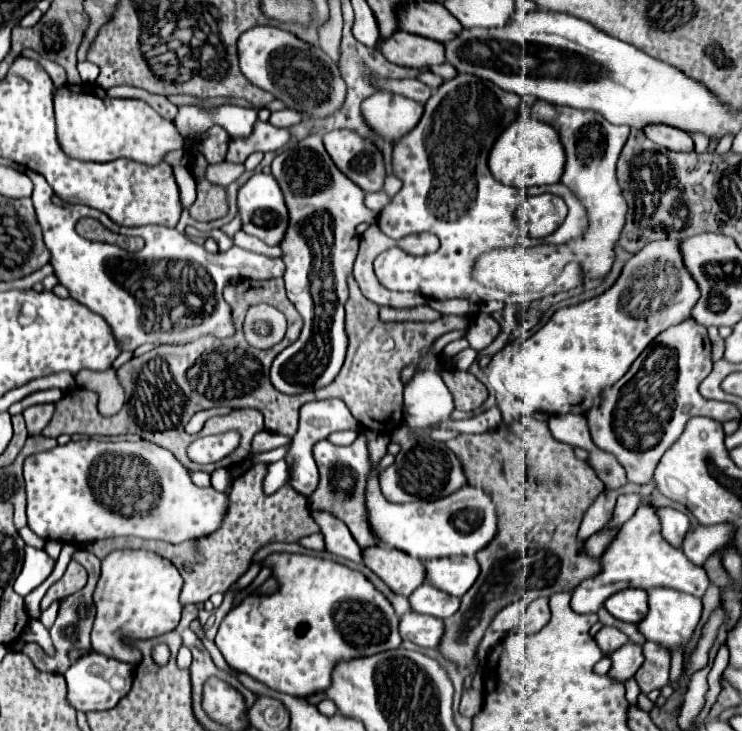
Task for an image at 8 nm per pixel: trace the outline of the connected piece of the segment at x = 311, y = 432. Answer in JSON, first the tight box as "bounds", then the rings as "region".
{"bounds":[286,400,360,496],"region":[[[318,400],[318,402],[308,402],[300,408],[300,426],[290,442],[290,452],[286,456],[290,460],[290,484],[294,490],[298,490],[304,496],[310,496],[318,486],[318,468],[312,458],[312,446],[318,440],[328,438],[328,434],[332,434],[332,432],[350,429],[360,430],[360,424],[348,412],[346,404],[342,400]]]}

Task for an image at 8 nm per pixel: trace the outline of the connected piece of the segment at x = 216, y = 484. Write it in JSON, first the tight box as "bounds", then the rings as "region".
{"bounds":[210,468,230,492],"region":[[[226,468],[214,470],[214,472],[212,472],[212,476],[210,476],[210,486],[212,486],[212,488],[216,488],[218,492],[228,490],[228,486],[230,486],[230,480],[228,480],[228,470],[226,470]]]}

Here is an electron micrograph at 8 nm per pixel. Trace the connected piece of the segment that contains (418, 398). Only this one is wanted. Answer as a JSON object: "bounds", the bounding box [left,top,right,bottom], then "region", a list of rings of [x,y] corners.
{"bounds":[404,370,454,428],"region":[[[434,370],[416,372],[416,376],[404,388],[404,422],[411,428],[426,428],[426,426],[434,426],[442,420],[447,420],[451,417],[454,408],[450,390],[442,382],[440,374]]]}

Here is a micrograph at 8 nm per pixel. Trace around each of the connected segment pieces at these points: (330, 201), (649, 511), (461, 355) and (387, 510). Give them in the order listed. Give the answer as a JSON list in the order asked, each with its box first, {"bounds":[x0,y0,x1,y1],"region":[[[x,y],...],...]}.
[{"bounds":[270,140,376,394],"region":[[[300,140],[294,148],[284,150],[272,162],[272,176],[276,178],[284,202],[288,208],[288,228],[280,242],[282,260],[286,264],[284,284],[288,292],[288,300],[296,306],[300,316],[304,318],[304,330],[294,344],[284,348],[270,366],[270,382],[276,390],[284,394],[302,394],[308,390],[318,390],[328,386],[346,356],[346,332],[344,332],[344,304],[348,300],[348,286],[346,278],[352,272],[352,264],[358,252],[358,234],[356,226],[360,222],[376,222],[376,214],[372,214],[364,206],[364,192],[352,184],[330,160],[328,152],[324,150],[322,140]]]},{"bounds":[570,504,710,614],"region":[[[642,504],[638,506],[636,514],[618,528],[616,536],[606,546],[604,554],[600,556],[600,572],[592,578],[582,580],[572,590],[570,606],[576,614],[592,614],[592,612],[598,612],[598,608],[606,602],[606,598],[610,598],[612,594],[624,588],[648,590],[654,586],[666,586],[666,588],[674,588],[692,596],[704,596],[708,584],[710,582],[704,568],[694,566],[684,556],[682,550],[670,548],[670,544],[662,540],[660,520],[654,512],[654,506]]]},{"bounds":[454,348,478,370],"region":[[[464,348],[462,352],[458,352],[456,358],[454,358],[454,366],[456,366],[456,370],[466,370],[466,368],[474,362],[476,354],[478,354],[478,352],[476,352],[474,348]]]},{"bounds":[366,474,496,560],"region":[[[374,474],[366,478],[366,522],[380,544],[394,546],[406,554],[428,560],[434,556],[472,556],[496,534],[496,508],[490,496],[472,486],[464,486],[458,492],[432,500],[432,502],[404,502],[392,504],[384,500]]]}]

